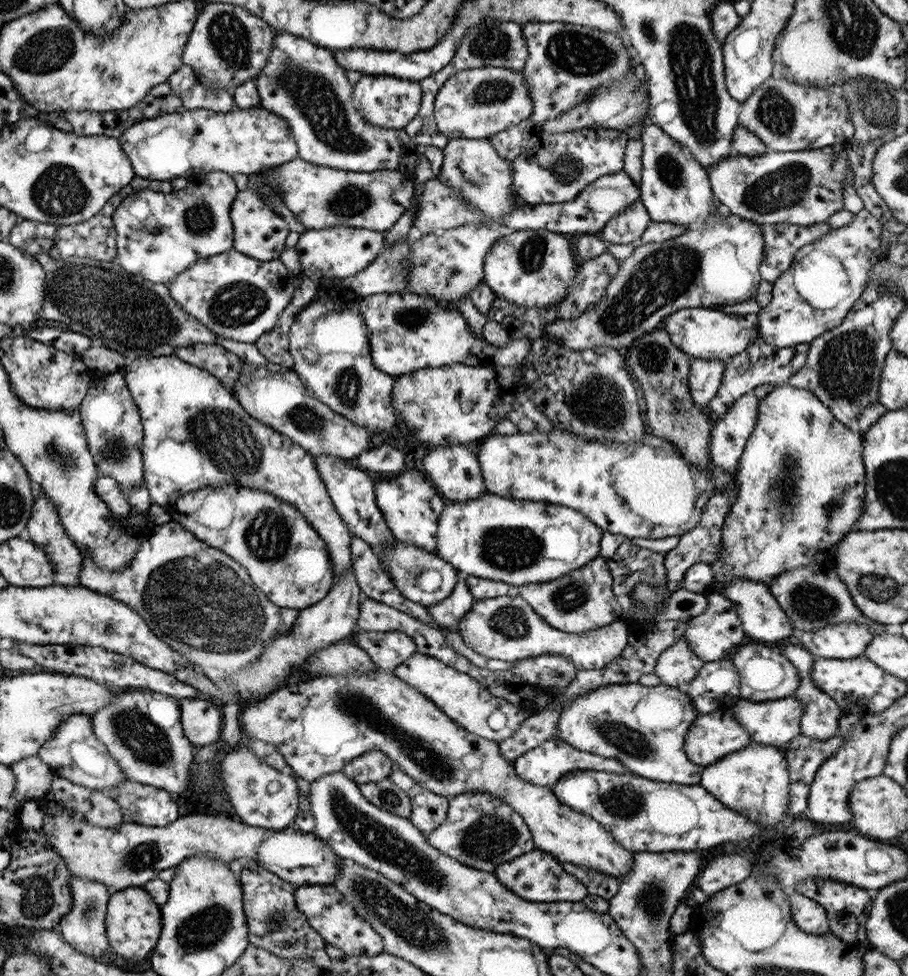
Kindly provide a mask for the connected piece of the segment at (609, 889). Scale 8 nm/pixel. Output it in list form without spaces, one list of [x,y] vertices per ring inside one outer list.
[[[563,864],[561,869],[581,882],[589,894],[603,898],[607,902],[617,892],[619,879],[609,874],[597,873],[585,866],[567,864]]]

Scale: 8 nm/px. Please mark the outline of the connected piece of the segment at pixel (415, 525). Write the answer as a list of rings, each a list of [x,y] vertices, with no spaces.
[[[409,470],[398,473],[391,480],[373,481],[376,506],[379,507],[385,524],[395,540],[421,548],[425,552],[435,554],[437,544],[437,516],[441,514],[447,502],[421,472]]]

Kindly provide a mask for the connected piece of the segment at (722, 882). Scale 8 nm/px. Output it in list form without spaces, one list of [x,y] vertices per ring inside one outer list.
[[[717,856],[707,862],[699,874],[699,880],[693,886],[699,887],[705,895],[713,895],[723,888],[731,887],[747,879],[751,875],[752,866],[741,856]]]

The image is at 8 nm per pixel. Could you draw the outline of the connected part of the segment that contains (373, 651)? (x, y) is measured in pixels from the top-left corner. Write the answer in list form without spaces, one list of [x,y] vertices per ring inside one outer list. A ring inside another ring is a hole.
[[[361,632],[354,641],[380,670],[390,671],[415,653],[415,645],[403,632]]]

